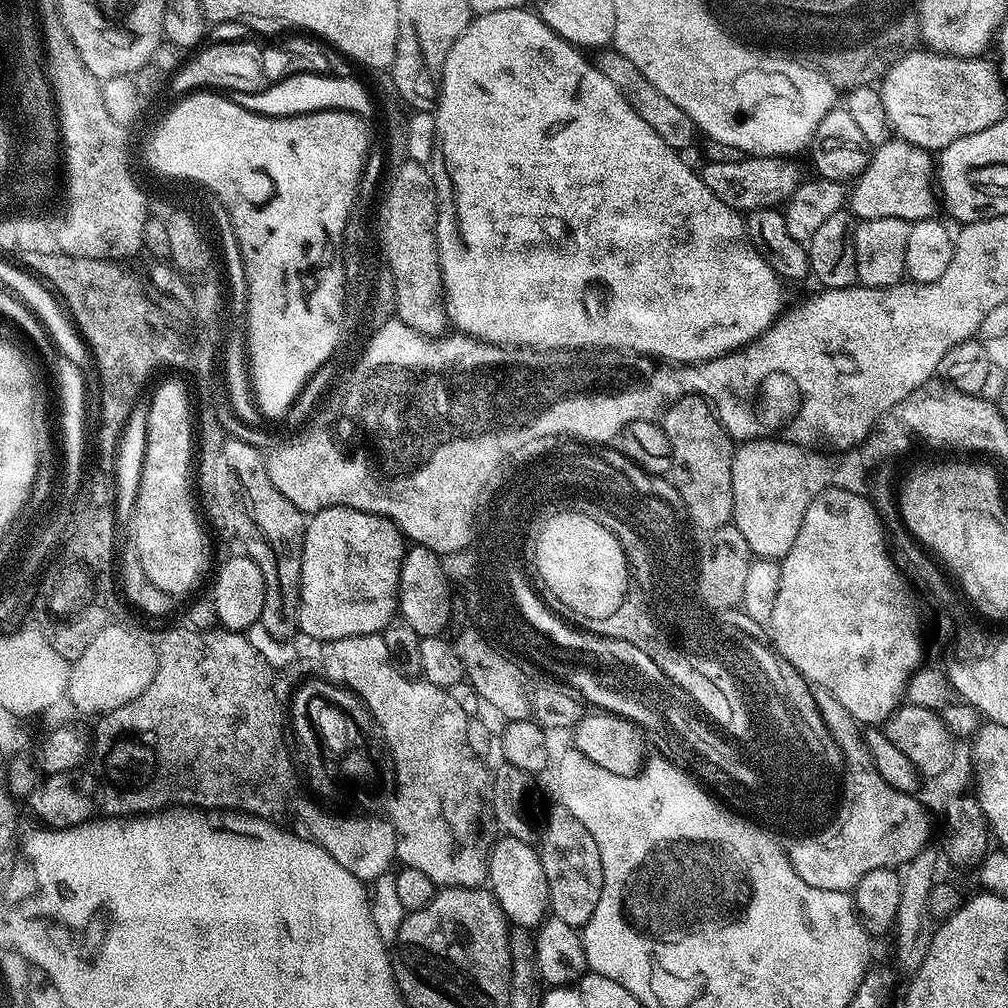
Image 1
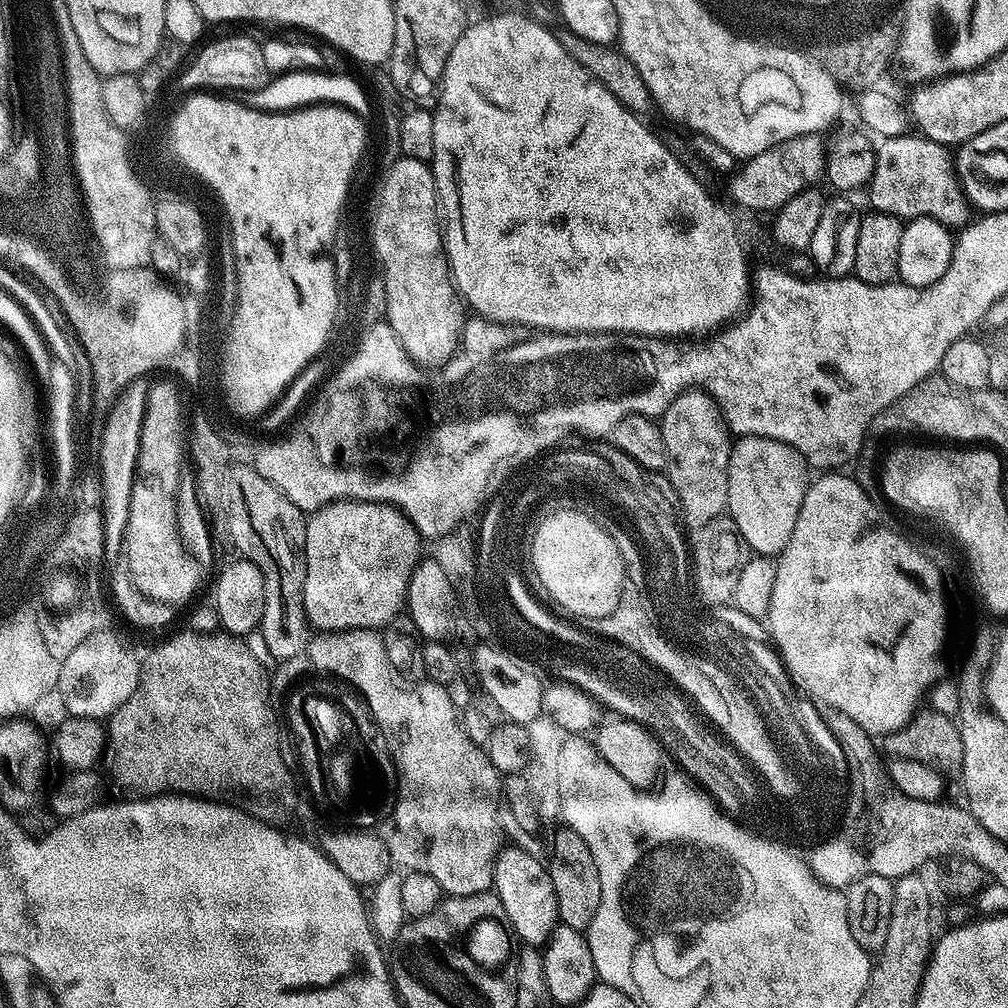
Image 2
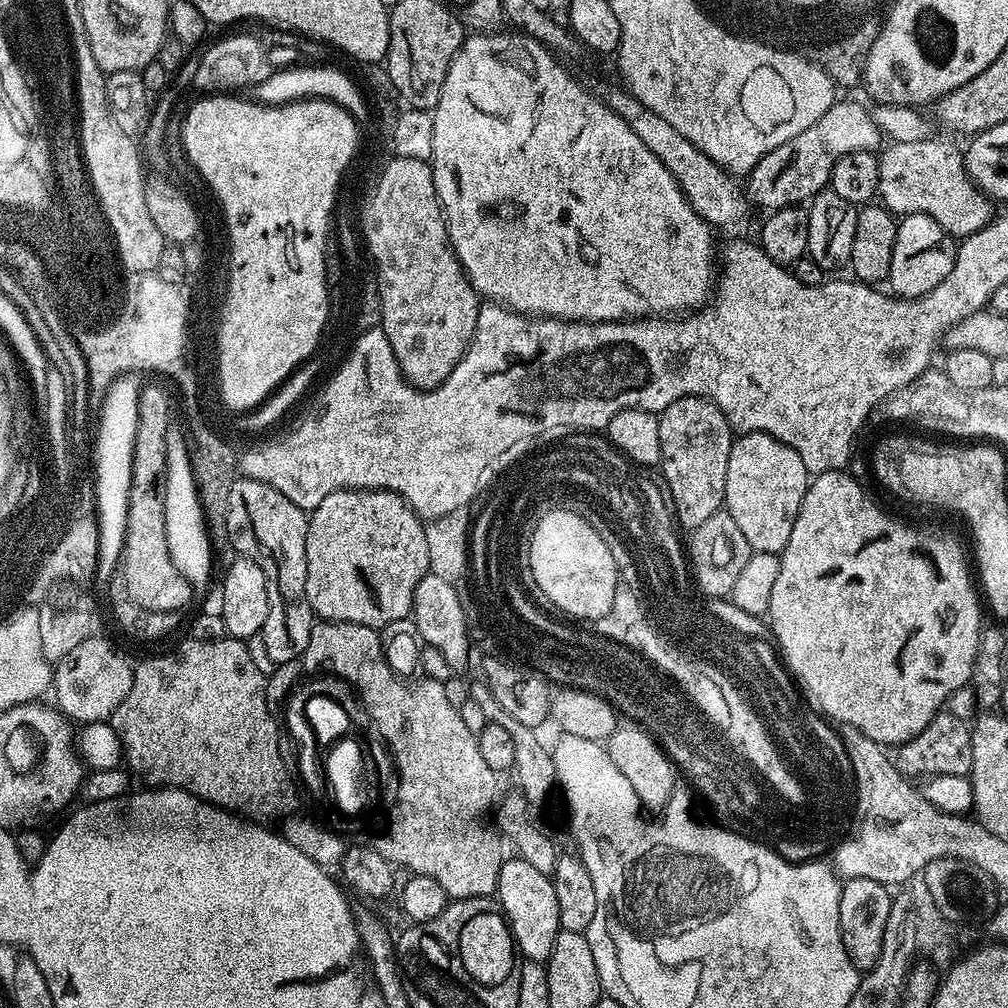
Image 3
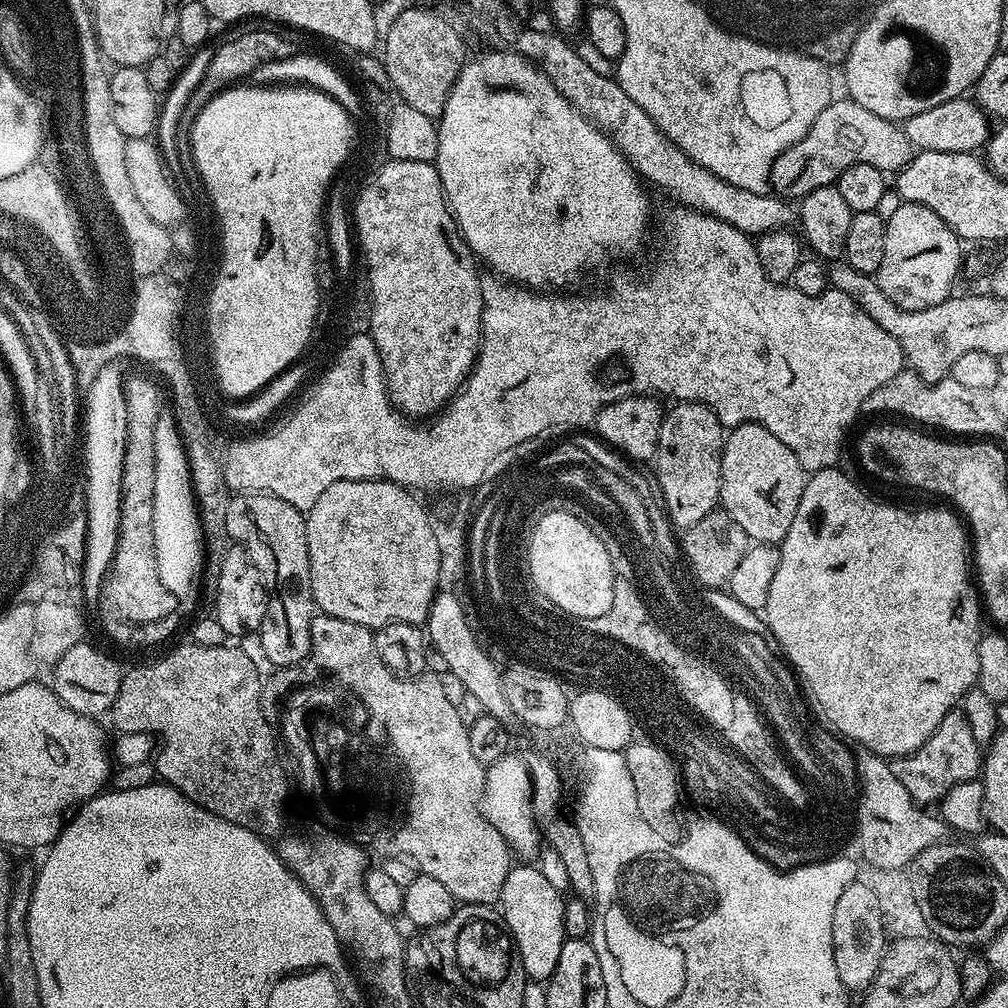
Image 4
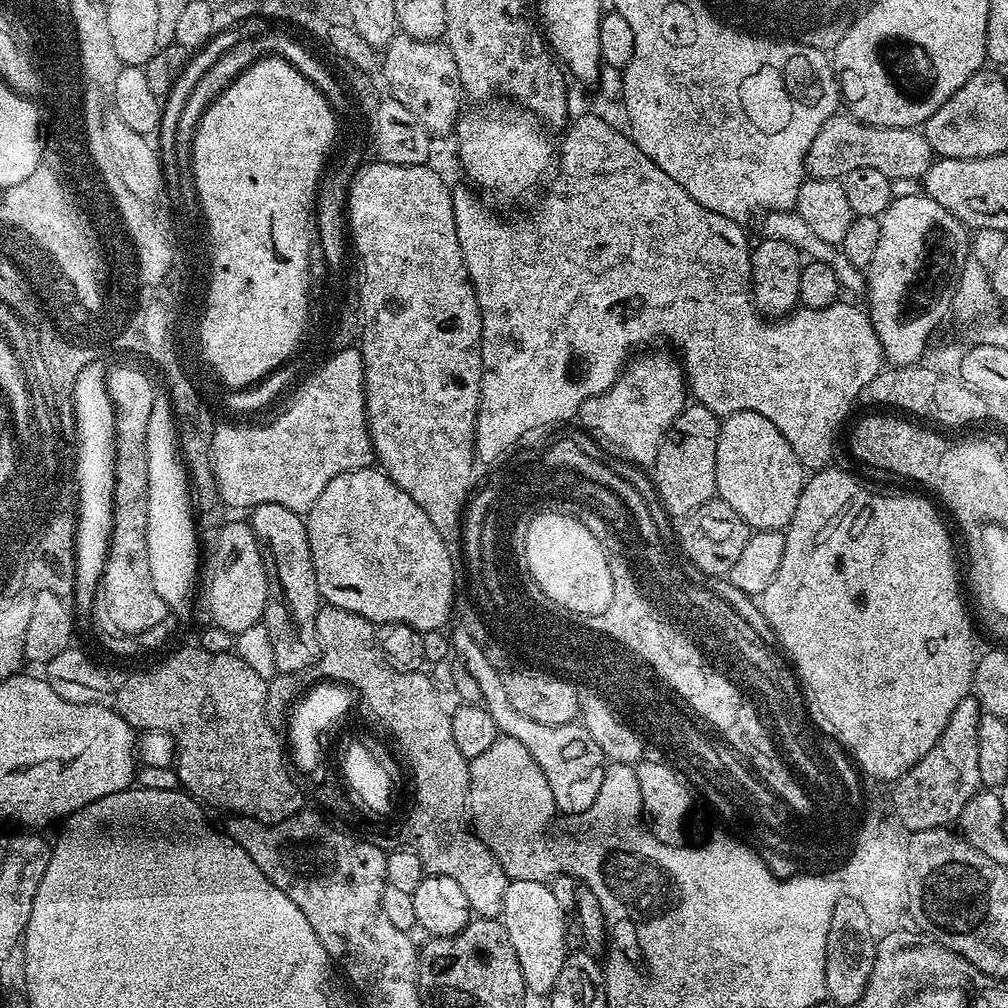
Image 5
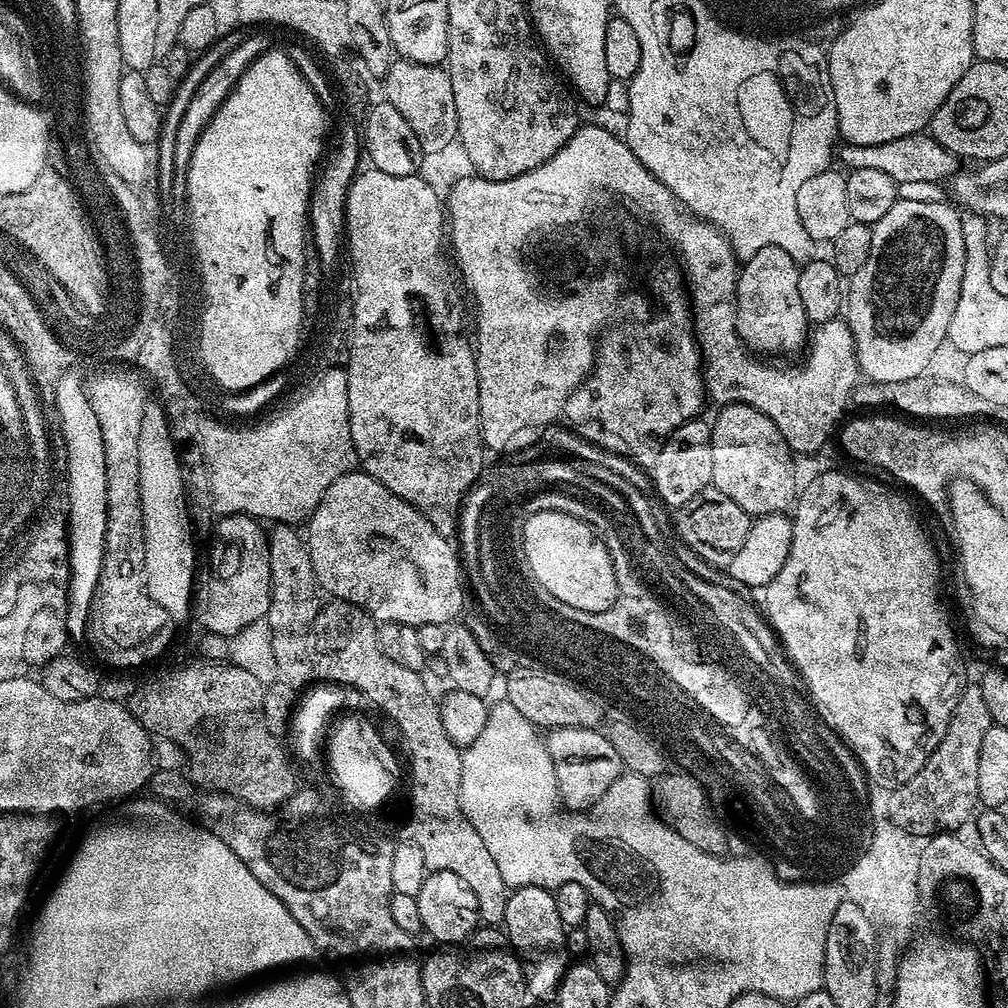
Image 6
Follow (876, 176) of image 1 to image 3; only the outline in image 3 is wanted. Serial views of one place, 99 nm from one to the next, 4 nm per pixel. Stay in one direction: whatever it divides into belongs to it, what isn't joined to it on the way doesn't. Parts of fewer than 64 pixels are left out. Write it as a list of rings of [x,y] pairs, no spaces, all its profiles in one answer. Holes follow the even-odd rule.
[[[935,138],[901,144],[892,142],[887,146],[889,148],[885,147],[878,156],[878,200],[889,212],[901,217],[926,214],[954,238],[969,236],[992,223],[993,201],[968,177],[961,149],[956,149],[948,140]]]

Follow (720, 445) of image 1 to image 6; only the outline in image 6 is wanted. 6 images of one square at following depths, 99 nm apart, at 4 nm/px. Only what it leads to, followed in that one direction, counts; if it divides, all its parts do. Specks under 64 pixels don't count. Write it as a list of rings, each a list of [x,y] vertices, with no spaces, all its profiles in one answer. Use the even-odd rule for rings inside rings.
[[[697,418],[678,426],[662,446],[654,466],[650,469],[656,496],[669,509],[679,510],[702,490],[709,488],[714,474],[714,450],[712,449],[712,425],[704,418]]]

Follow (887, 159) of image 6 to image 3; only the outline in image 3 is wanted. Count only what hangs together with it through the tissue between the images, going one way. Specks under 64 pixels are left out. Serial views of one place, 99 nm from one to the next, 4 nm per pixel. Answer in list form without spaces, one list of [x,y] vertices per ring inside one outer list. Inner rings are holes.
[[[830,105],[814,126],[802,130],[802,134],[794,134],[794,138],[770,150],[752,167],[746,177],[747,197],[753,205],[758,204],[767,210],[803,205],[829,187],[834,162],[838,162],[842,154],[879,149],[880,140],[882,129],[865,105]]]

